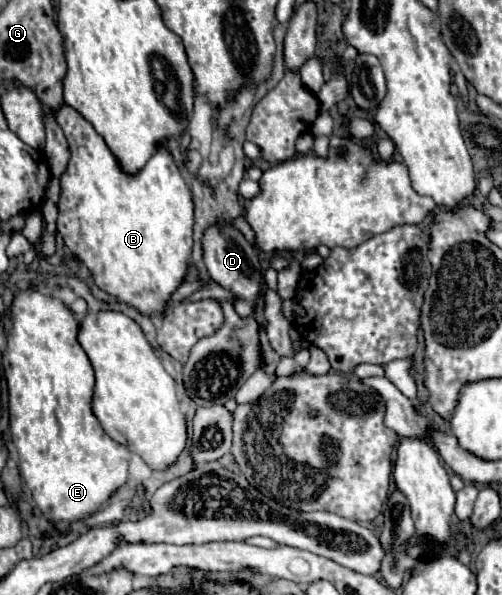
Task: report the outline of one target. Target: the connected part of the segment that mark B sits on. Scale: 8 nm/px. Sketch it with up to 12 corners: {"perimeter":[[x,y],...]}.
{"perimeter":[[63,104],[57,230],[103,292],[163,314],[193,200],[159,146],[127,174]]}

